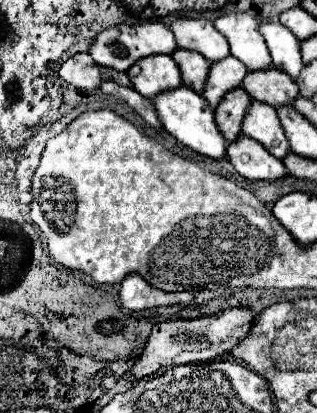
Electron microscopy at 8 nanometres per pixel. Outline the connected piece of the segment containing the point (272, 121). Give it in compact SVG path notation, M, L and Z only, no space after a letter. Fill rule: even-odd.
M253 100L243 120L243 134L263 144L279 160L283 160L289 154L289 144L279 124L277 110L273 106Z

